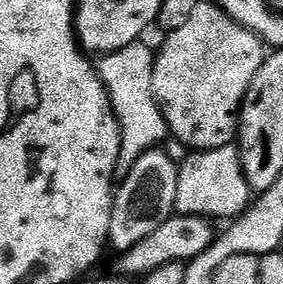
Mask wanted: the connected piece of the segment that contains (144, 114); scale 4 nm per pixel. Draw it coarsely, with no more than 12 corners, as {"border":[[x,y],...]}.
{"border":[[143,40],[99,58],[120,124],[117,174],[169,140]]}

